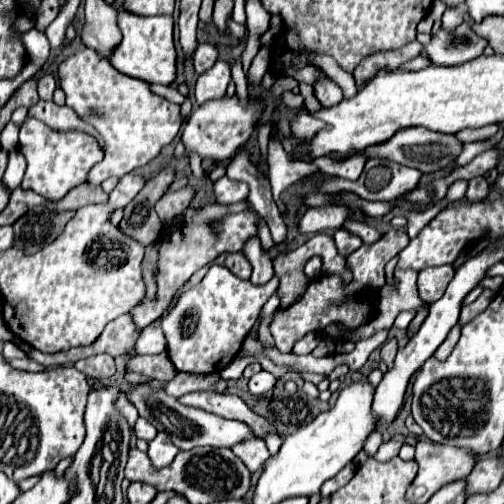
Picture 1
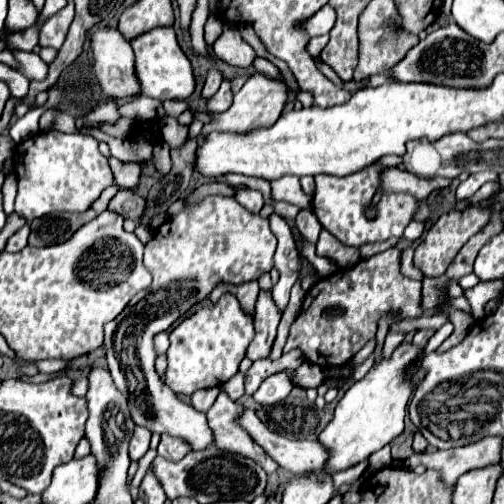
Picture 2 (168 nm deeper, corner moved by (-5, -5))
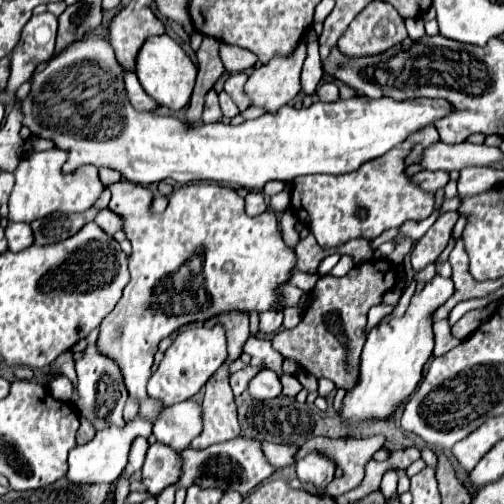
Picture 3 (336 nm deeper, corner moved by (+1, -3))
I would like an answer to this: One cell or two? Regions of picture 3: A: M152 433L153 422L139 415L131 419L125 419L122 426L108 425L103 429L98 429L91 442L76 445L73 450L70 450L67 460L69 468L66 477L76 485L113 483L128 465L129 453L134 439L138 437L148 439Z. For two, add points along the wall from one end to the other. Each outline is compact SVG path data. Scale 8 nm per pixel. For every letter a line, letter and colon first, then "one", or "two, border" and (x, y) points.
A: one

